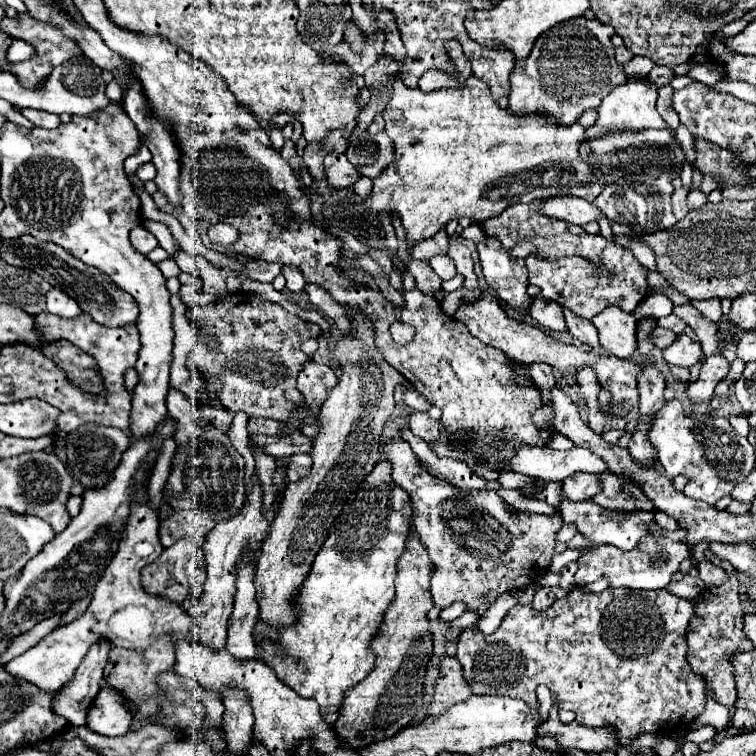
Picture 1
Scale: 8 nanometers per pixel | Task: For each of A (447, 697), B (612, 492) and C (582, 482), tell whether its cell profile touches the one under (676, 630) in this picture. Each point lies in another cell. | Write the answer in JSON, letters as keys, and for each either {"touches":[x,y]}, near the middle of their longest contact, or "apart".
{"A":{"touches":[465,676]},"B":"apart","C":"apart"}

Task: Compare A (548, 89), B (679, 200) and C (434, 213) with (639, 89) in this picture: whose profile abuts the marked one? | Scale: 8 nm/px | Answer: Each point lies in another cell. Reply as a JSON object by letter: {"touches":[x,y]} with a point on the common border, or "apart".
{"A":{"touches":[611,91]},"B":"apart","C":{"touches":[621,130]}}

